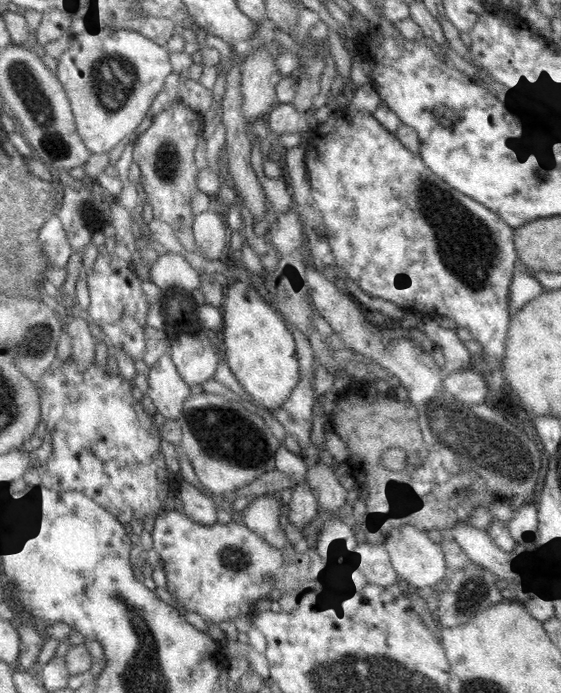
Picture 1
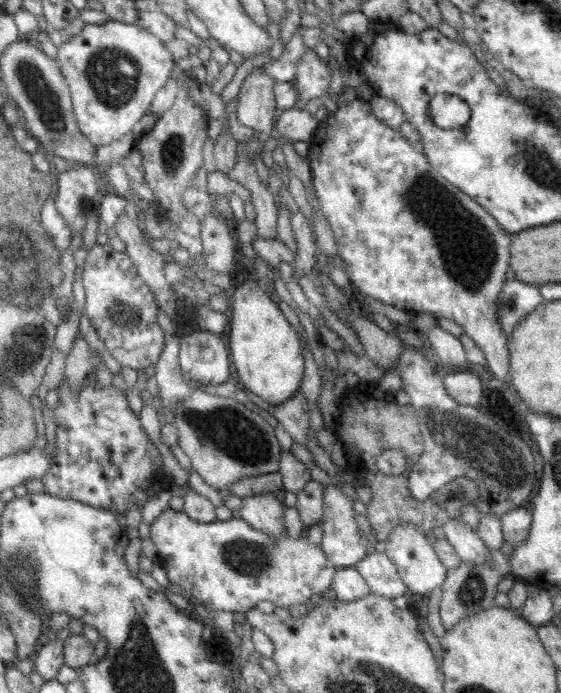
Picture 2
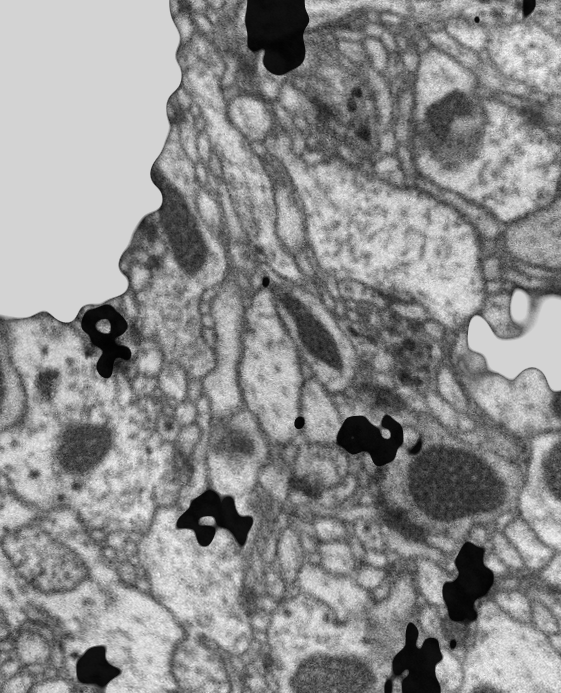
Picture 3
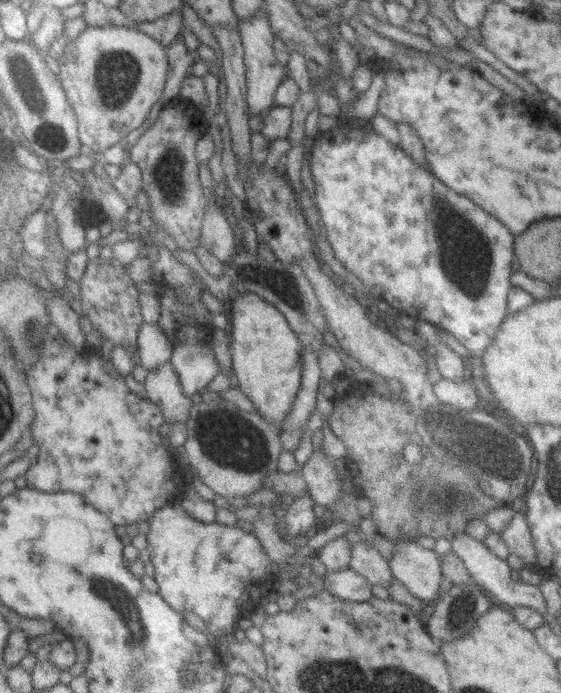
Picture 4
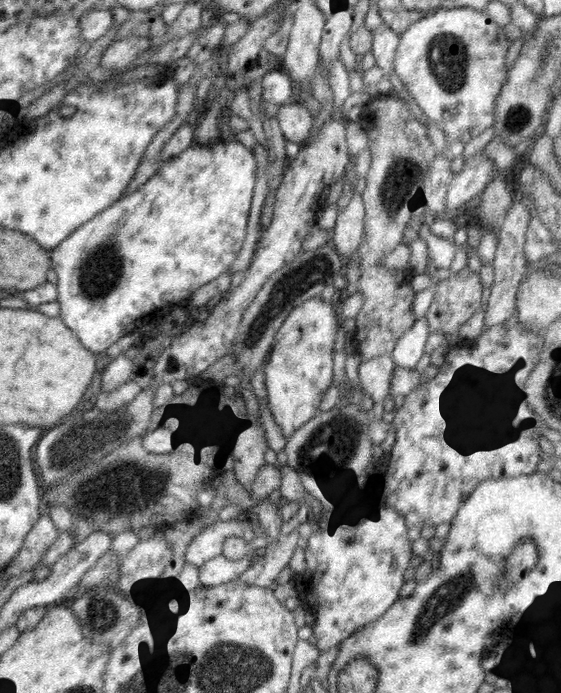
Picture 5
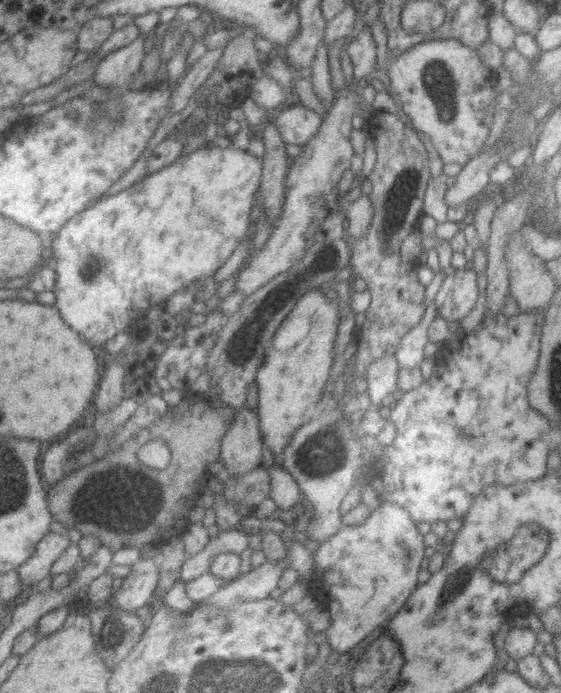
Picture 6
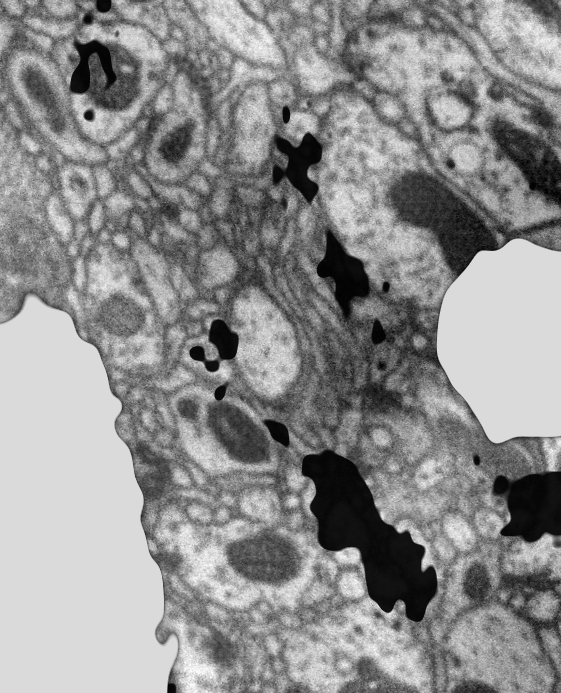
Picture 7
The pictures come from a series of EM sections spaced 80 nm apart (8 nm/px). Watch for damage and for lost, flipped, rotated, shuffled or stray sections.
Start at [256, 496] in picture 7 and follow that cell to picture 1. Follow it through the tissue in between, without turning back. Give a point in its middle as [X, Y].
[261, 517]

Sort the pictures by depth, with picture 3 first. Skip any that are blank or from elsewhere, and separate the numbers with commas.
3, 6, 5, 4, 1, 2, 7

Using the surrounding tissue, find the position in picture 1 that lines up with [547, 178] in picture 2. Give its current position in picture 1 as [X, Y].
[544, 179]

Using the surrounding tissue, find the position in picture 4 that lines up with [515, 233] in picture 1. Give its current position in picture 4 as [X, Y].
[514, 240]

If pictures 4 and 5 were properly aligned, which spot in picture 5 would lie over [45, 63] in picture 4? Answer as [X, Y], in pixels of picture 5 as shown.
[522, 38]

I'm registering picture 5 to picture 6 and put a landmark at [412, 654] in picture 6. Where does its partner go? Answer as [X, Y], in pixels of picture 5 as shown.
[395, 667]

